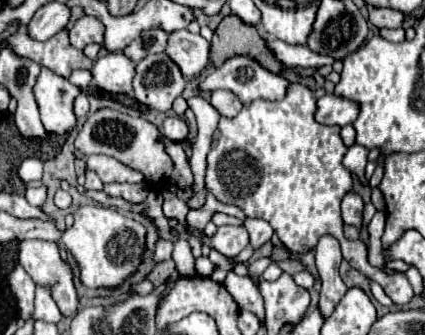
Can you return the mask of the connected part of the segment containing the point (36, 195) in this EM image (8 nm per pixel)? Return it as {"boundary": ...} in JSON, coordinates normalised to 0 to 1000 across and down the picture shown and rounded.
{"boundary":[[[64,558],[64,576],[59,576],[59,594],[73,606],[73,612],[101,612],[101,600],[106,600],[106,558],[87,558],[87,564],[78,564],[78,558]]]}

